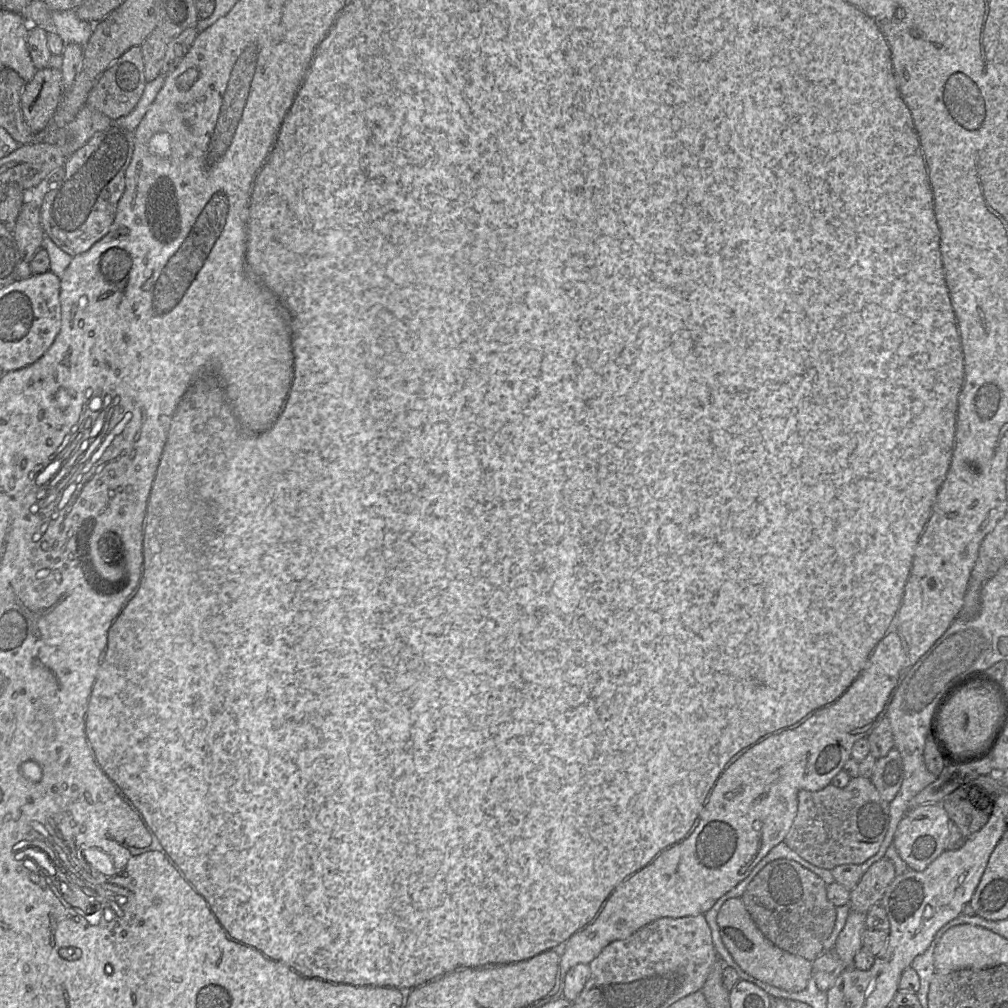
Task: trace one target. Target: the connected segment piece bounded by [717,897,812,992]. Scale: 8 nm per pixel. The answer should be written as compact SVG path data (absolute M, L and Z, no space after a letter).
M741 897L727 900L717 915L717 924L725 948L737 965L752 977L789 992L802 991L812 976L812 962L791 954L768 940L747 911Z

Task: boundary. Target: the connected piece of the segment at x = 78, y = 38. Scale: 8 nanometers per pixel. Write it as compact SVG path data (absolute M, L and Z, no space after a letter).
M75 10L52 12L51 27L65 43L85 48L94 29L94 24L81 20Z

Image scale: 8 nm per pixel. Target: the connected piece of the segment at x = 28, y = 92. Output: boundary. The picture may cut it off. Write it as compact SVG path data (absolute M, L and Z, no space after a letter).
M46 67L38 70L32 80L26 82L21 93L21 110L30 131L34 134L47 130L64 94L62 73L59 69Z

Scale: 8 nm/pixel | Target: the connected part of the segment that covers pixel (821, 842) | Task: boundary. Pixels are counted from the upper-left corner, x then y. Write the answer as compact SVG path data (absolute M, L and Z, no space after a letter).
M859 775L855 778L851 778L849 783L843 788L833 786L832 783L830 783L828 786L818 791L800 790L798 792L797 814L789 832L787 833L783 841L791 850L796 852L804 860L810 862L811 864L819 868L831 870L843 864L862 864L870 857L875 855L879 850L880 845L885 837L885 834L888 829L888 824L889 824L889 803L887 803L880 797L878 790L876 789L876 787L873 785L873 783L869 778L865 778Z

